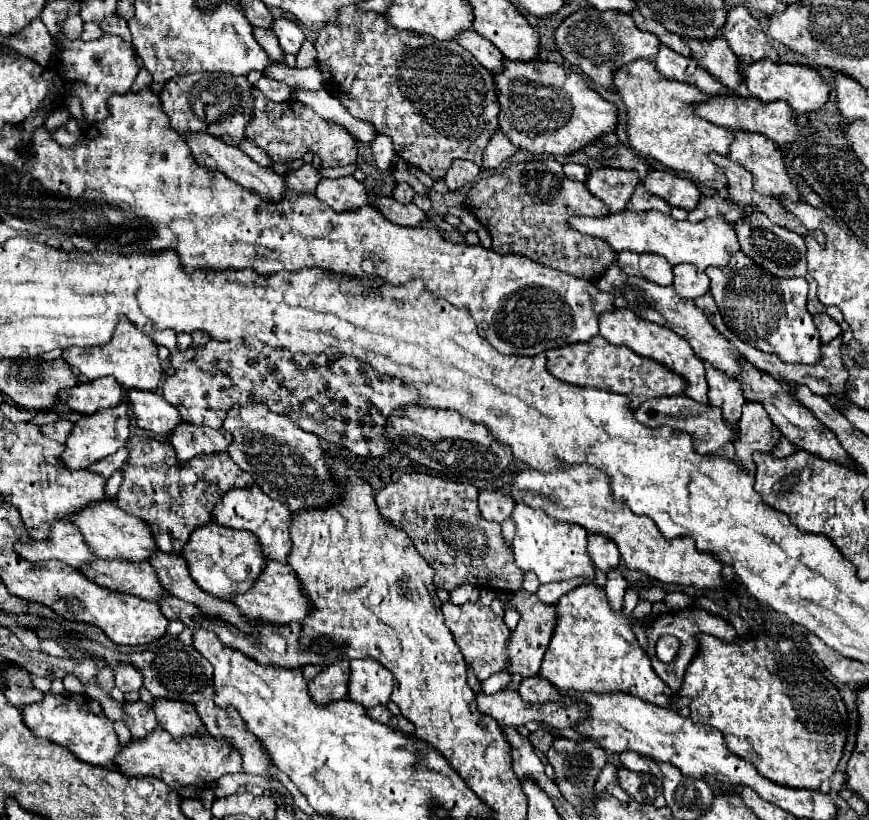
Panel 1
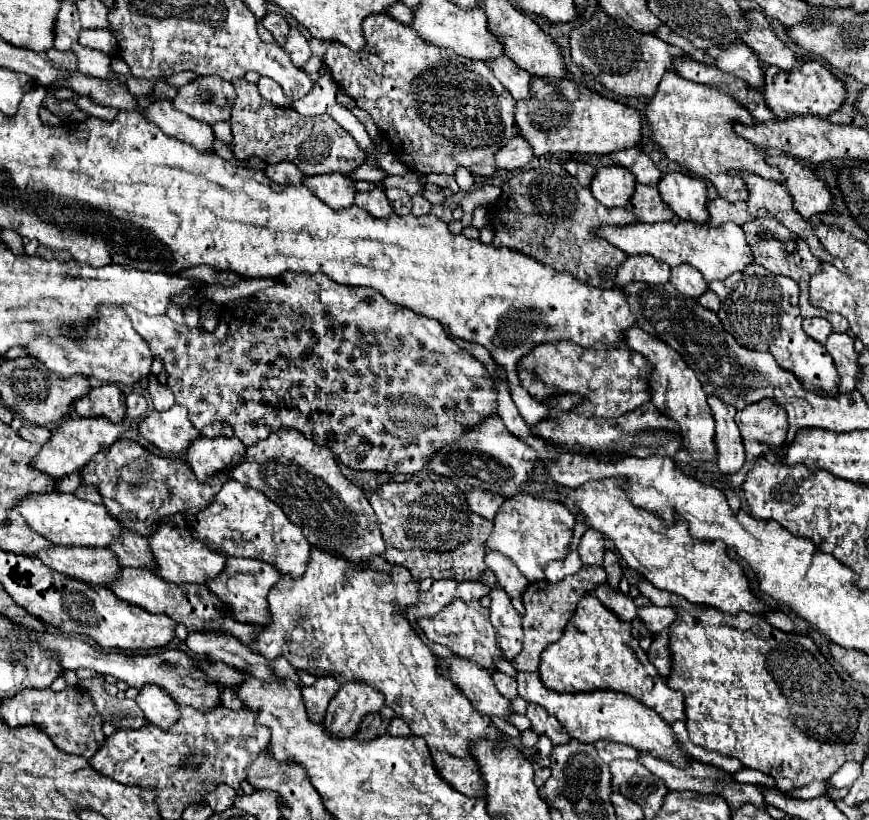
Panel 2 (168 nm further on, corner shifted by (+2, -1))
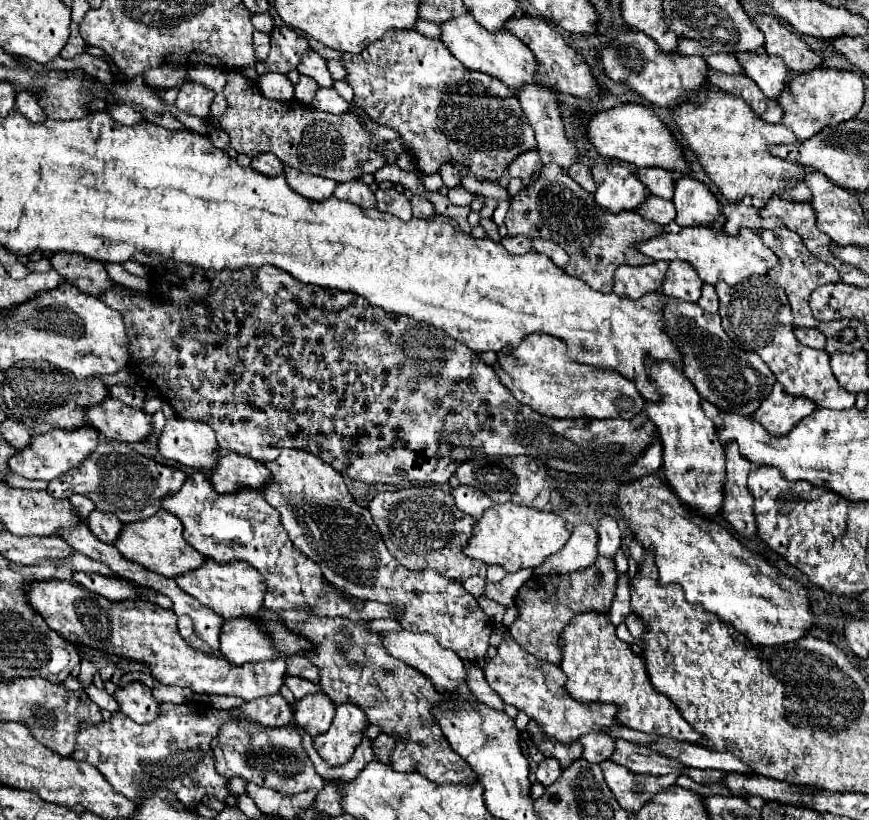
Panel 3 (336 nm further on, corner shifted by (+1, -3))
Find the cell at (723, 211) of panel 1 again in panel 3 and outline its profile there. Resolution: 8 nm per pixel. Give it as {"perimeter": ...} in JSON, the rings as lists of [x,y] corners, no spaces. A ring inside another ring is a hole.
{"perimeter":[[[744,198],[740,202],[728,204],[722,208],[724,216],[726,216],[726,226],[724,232],[736,236],[736,232],[740,232],[742,228],[750,228],[750,230],[764,230],[764,220],[760,218],[758,210],[752,206],[750,198]]]}

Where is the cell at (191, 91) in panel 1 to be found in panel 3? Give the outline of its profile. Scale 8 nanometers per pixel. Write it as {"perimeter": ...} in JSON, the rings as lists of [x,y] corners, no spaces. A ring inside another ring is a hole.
{"perimeter":[[[184,82],[180,86],[180,92],[178,92],[178,100],[176,100],[176,106],[188,114],[194,114],[194,116],[200,116],[200,118],[206,118],[210,114],[210,104],[214,100],[214,92],[204,88],[202,84],[196,84],[196,82]]]}

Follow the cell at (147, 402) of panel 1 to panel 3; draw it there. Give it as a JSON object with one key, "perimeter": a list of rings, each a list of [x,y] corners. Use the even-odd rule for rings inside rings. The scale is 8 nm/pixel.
{"perimeter":[[[172,416],[158,440],[158,450],[164,458],[192,466],[202,472],[212,472],[218,464],[216,432],[208,424],[182,420]]]}

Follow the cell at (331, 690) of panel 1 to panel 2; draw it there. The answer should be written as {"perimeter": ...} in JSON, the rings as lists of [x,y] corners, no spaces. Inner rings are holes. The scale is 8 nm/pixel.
{"perimeter":[[[321,676],[321,678],[317,678],[317,682],[313,686],[303,686],[301,688],[303,704],[305,704],[307,714],[313,722],[321,722],[325,718],[327,704],[335,696],[339,686],[341,684],[333,676]]]}

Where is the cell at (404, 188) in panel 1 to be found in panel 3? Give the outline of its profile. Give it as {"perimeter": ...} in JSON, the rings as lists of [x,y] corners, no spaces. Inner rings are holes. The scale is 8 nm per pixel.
{"perimeter":[[[394,188],[390,190],[376,190],[376,208],[380,212],[388,212],[398,216],[400,220],[410,220],[412,218],[412,210],[410,210],[410,202],[404,194],[396,192]]]}

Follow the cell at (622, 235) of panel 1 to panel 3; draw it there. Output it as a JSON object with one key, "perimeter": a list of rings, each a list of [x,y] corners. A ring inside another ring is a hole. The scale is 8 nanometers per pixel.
{"perimeter":[[[692,226],[692,228],[682,228],[678,234],[672,234],[672,232],[660,234],[652,240],[642,242],[638,248],[654,260],[666,260],[666,262],[684,260],[692,264],[696,272],[700,274],[702,282],[712,284],[712,286],[718,280],[726,280],[730,286],[736,286],[750,276],[768,274],[768,270],[780,262],[774,256],[774,252],[768,246],[764,246],[760,234],[748,228],[744,228],[744,232],[740,230],[738,236],[730,236],[720,230],[712,230],[708,226]]]}

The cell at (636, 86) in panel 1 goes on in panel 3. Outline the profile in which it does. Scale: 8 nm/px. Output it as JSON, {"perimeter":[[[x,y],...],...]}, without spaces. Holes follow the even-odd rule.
{"perimeter":[[[710,90],[706,100],[698,106],[692,102],[676,106],[672,118],[698,160],[704,164],[706,174],[730,202],[740,202],[744,196],[750,196],[758,210],[764,208],[772,196],[780,196],[788,202],[810,202],[812,192],[804,184],[806,168],[780,160],[770,152],[770,146],[774,144],[798,144],[788,126],[760,120],[744,100],[720,90]]]}

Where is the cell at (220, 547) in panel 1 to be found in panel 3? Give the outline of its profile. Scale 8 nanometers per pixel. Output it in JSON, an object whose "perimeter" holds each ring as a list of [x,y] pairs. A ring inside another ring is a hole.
{"perimeter":[[[160,510],[156,512],[156,516],[148,518],[148,520],[138,520],[134,524],[124,524],[120,536],[116,538],[114,546],[118,548],[118,552],[136,562],[136,564],[142,564],[144,568],[156,572],[156,574],[162,574],[166,578],[174,578],[182,572],[190,572],[190,570],[196,570],[204,564],[204,556],[200,552],[196,552],[182,536],[182,524],[180,520],[176,520],[174,514],[166,512],[166,510]]]}

